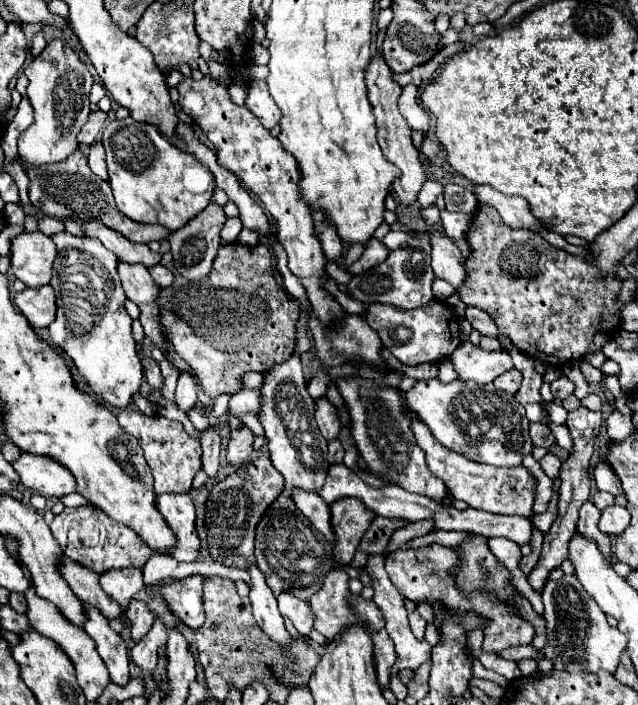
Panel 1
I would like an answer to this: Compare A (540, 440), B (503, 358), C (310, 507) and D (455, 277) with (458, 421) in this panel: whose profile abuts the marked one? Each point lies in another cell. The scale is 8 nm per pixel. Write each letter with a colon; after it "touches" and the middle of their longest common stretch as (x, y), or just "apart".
A: touches (530, 435)
B: touches (474, 382)
C: apart
D: apart

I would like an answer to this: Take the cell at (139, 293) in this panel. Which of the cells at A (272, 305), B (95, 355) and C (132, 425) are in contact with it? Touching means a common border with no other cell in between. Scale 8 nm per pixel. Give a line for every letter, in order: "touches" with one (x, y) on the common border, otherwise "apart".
A: touches (160, 314)
B: touches (120, 280)
C: apart

